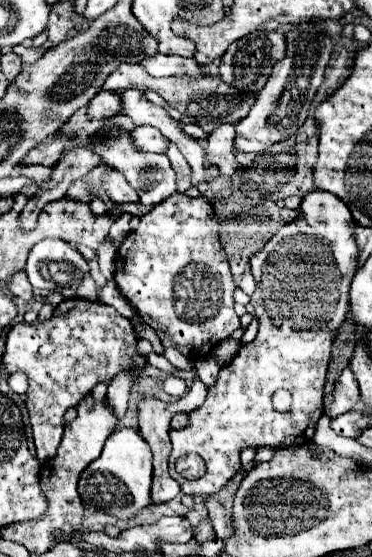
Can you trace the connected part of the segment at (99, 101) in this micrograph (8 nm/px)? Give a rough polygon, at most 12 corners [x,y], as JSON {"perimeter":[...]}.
{"perimeter":[[101,91],[89,101],[91,119],[121,113],[121,97]]}

